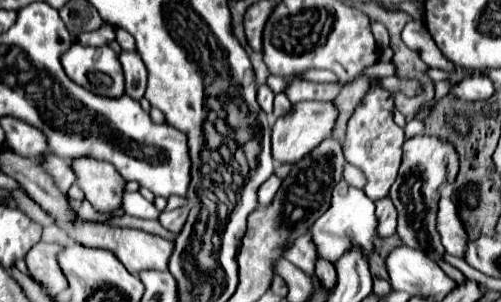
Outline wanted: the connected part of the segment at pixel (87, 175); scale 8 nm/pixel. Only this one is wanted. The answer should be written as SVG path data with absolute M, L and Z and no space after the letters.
M78 157L72 159L70 167L76 175L76 185L84 191L96 211L108 213L122 205L124 179L110 163L96 157Z

